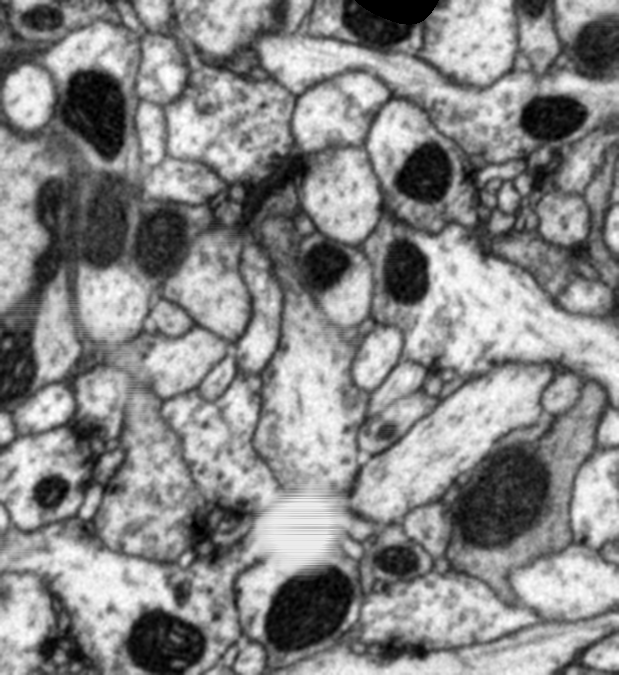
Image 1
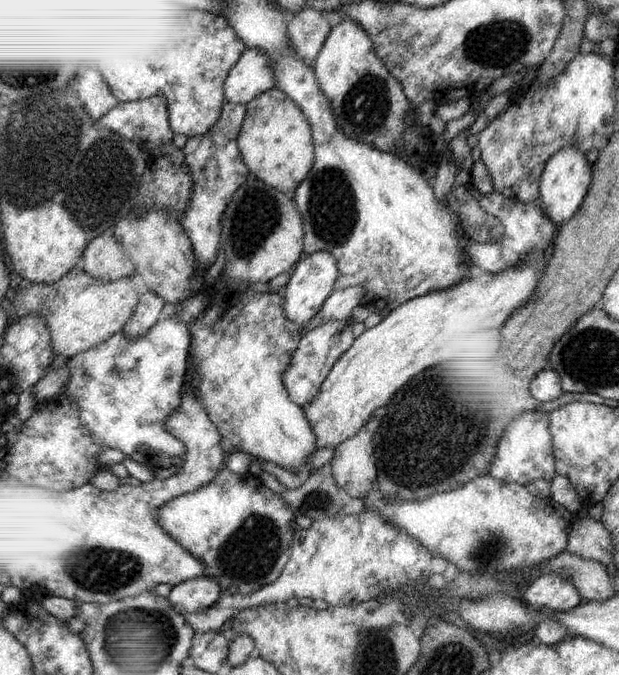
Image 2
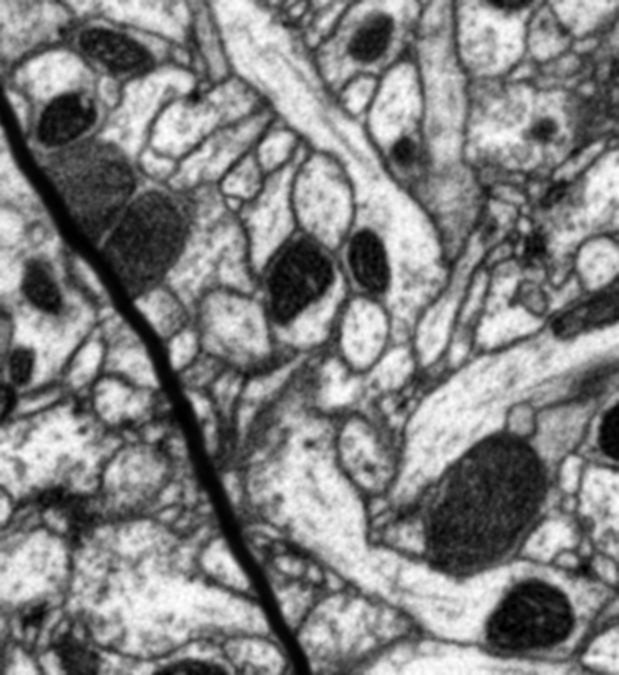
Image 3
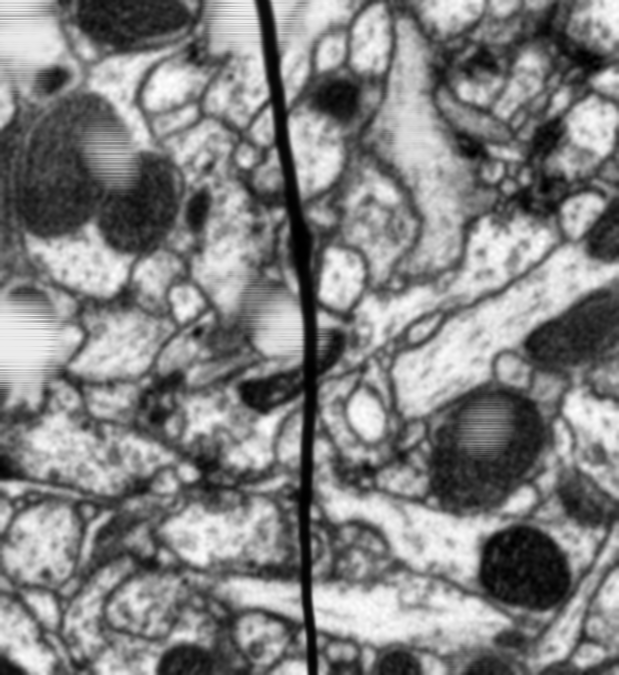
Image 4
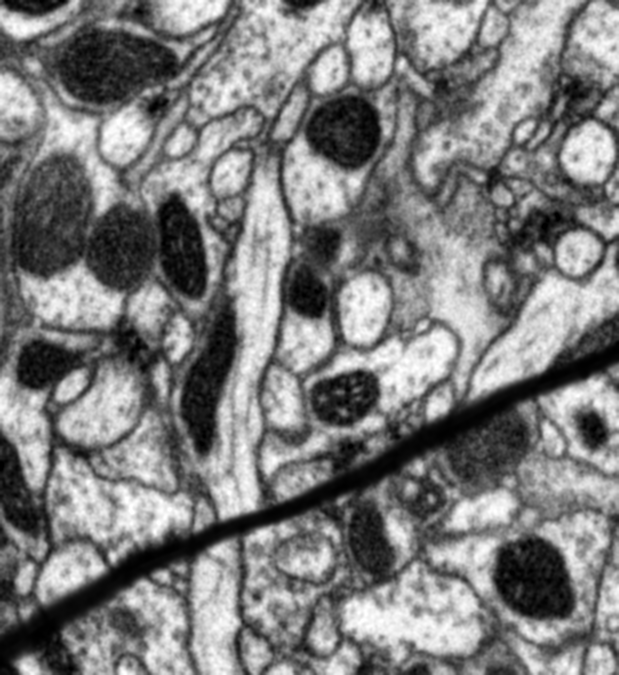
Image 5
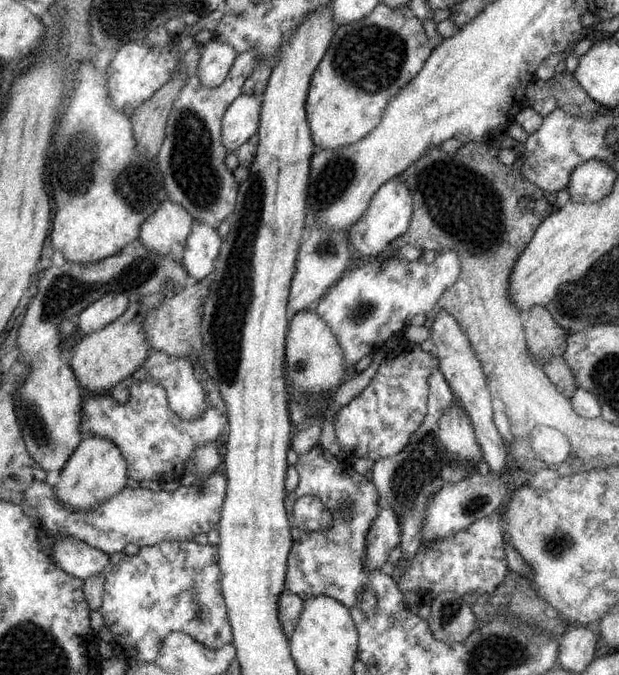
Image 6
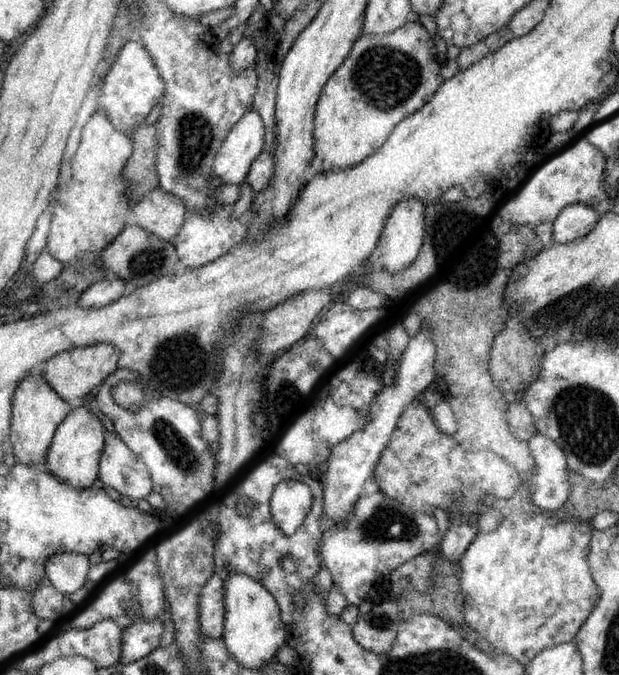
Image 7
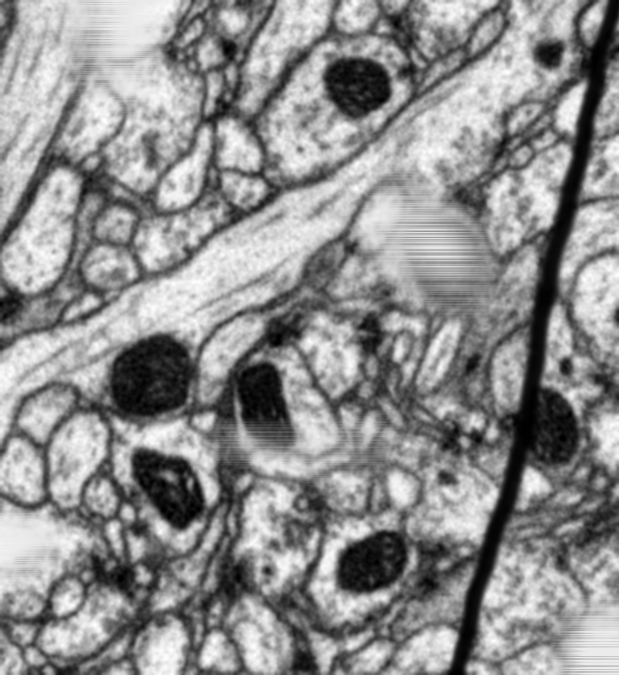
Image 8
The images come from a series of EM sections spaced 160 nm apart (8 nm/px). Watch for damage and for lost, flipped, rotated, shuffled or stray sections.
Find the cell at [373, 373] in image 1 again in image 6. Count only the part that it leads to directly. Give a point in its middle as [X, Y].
[390, 215]

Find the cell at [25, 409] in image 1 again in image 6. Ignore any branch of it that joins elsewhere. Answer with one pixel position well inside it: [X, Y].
[109, 309]

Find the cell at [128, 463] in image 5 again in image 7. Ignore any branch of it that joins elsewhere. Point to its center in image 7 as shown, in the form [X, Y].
[165, 435]

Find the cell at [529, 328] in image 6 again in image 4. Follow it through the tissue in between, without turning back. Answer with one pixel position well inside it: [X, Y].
[512, 372]

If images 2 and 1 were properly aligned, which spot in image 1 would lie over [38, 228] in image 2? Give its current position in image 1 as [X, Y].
[101, 291]

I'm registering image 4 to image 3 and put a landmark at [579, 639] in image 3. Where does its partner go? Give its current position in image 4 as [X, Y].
[581, 588]

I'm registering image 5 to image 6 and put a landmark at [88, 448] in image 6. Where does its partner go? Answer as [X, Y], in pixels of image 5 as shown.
[67, 532]

